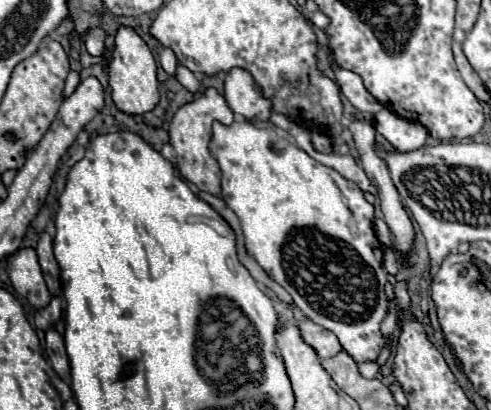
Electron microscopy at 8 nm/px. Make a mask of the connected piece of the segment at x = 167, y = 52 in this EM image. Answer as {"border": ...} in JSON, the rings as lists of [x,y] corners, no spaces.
{"border":[[[162,48],[162,52],[160,52],[160,64],[162,64],[162,68],[164,68],[170,76],[174,76],[174,70],[176,70],[178,60],[176,60],[176,56],[174,56],[174,52],[172,52],[170,48]]]}

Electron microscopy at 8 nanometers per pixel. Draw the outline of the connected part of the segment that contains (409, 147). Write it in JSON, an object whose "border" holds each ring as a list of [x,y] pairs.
{"border":[[[382,108],[378,114],[372,116],[372,122],[376,130],[394,146],[398,152],[412,152],[418,150],[426,144],[428,140],[428,130],[418,124],[400,118],[388,108]]]}

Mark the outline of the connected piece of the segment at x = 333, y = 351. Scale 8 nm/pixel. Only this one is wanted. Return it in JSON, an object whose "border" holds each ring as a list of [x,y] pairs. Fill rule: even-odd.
{"border":[[[310,320],[300,324],[300,332],[302,332],[302,338],[318,352],[318,356],[322,360],[330,358],[330,356],[336,356],[342,350],[338,338],[330,330],[326,330],[326,328],[310,322]]]}

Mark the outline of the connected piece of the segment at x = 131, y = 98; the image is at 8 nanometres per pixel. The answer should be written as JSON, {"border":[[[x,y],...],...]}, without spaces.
{"border":[[[118,26],[114,34],[112,58],[106,62],[104,70],[108,72],[108,84],[112,90],[112,100],[118,110],[126,114],[144,114],[158,104],[158,80],[156,80],[156,62],[148,44],[136,34],[130,26]]]}

